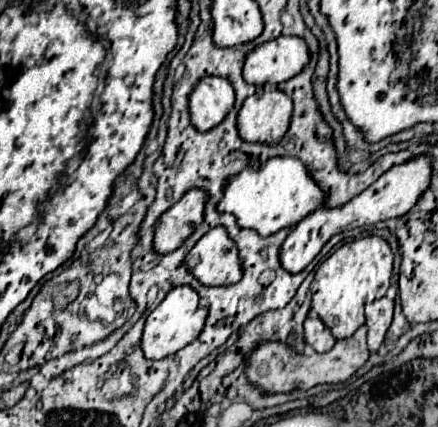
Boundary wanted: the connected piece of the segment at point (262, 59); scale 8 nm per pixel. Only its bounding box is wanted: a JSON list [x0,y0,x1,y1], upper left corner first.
[244,36,310,84]

